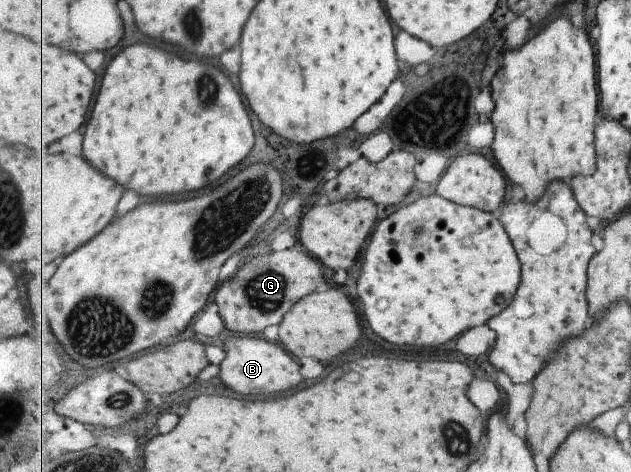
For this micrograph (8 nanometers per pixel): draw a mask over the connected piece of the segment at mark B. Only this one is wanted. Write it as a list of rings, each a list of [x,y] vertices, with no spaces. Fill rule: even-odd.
[[[262,336],[231,337],[225,340],[227,358],[221,364],[219,378],[231,390],[245,396],[271,396],[287,392],[303,382],[301,366],[290,351],[285,352],[279,344],[266,341]]]

